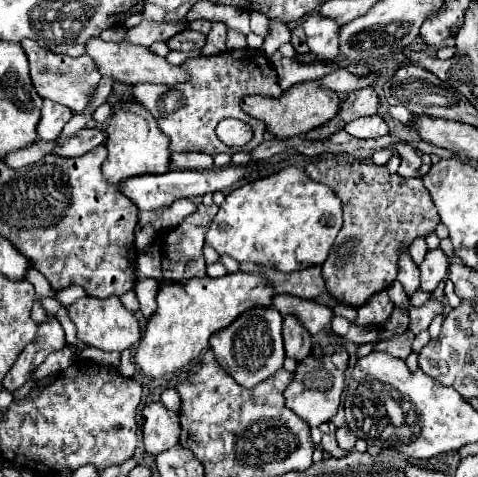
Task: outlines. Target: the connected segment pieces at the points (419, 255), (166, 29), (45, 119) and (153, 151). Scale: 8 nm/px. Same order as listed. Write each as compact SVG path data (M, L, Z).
M416 238L416 240L410 244L410 256L414 258L414 262L418 262L418 264L420 264L420 262L424 260L426 252L428 252L428 248L426 248L424 238Z
M144 20L144 22L140 22L138 26L130 28L130 30L126 32L126 38L124 38L124 40L148 48L148 46L154 44L154 42L166 42L166 40L170 40L170 38L172 38L174 34L178 34L182 28L186 28L186 26L182 26L182 24L166 24L166 22L160 22L160 24L158 24L158 22Z
M44 100L42 118L38 122L38 136L44 140L56 140L60 130L66 126L66 122L72 116L74 116L74 112L66 110L66 106L58 106L56 102Z
M124 104L114 110L114 118L106 130L108 158L102 164L102 176L108 184L120 186L120 182L142 176L142 174L164 174L170 172L170 150L168 138L160 132L154 116L140 104Z

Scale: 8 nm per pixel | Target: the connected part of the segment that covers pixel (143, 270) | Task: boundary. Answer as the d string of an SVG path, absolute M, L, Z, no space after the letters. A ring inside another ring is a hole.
M198 204L196 212L192 212L190 216L184 218L184 222L174 228L172 232L168 232L166 236L162 236L162 240L154 242L152 246L146 248L144 254L138 256L136 260L136 276L138 278L154 278L158 282L182 282L186 278L202 278L206 276L206 264L204 264L204 256L202 256L202 246L204 246L204 232L210 226L210 222L214 220L218 212L218 206L206 206L206 204Z

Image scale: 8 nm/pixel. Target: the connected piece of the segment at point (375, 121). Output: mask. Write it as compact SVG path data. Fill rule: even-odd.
M370 116L370 118L356 118L354 122L346 124L344 128L348 134L354 138L378 138L388 134L388 126L380 116Z

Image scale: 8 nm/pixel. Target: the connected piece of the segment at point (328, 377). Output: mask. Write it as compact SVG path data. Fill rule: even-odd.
M340 350L336 354L324 354L320 358L308 356L300 360L292 384L286 388L284 398L286 406L298 414L308 426L320 426L322 422L328 422L340 404L340 396L344 390L344 380L346 380L346 368L348 368L348 352Z

